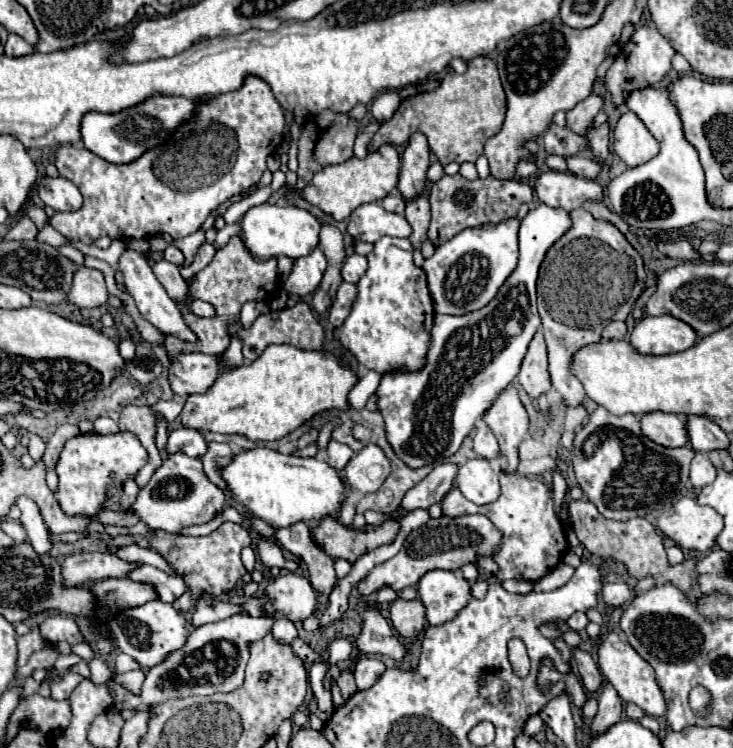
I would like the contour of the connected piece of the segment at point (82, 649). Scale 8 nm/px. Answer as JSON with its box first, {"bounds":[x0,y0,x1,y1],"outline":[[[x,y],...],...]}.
{"bounds":[72,642,96,662],"outline":[[[82,642],[82,644],[76,644],[74,648],[72,648],[72,652],[76,654],[76,656],[80,656],[80,658],[84,658],[86,662],[90,662],[94,656],[96,656],[96,650],[88,644],[88,642]]]}

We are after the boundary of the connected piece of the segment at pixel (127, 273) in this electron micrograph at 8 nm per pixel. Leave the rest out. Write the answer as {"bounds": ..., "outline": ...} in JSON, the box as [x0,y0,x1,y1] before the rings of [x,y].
{"bounds":[118,248,198,342],"outline":[[[126,248],[126,252],[122,254],[118,266],[120,266],[120,270],[124,272],[126,292],[136,300],[136,306],[138,306],[140,314],[142,314],[150,324],[154,324],[154,326],[156,326],[162,334],[166,334],[166,336],[170,334],[170,336],[176,336],[176,338],[180,338],[180,340],[184,340],[184,342],[198,342],[196,334],[186,326],[180,308],[178,308],[176,302],[166,294],[166,290],[160,286],[160,282],[156,280],[152,268],[148,266],[148,262],[146,262],[146,258],[144,258],[142,254],[138,254],[136,250]]]}

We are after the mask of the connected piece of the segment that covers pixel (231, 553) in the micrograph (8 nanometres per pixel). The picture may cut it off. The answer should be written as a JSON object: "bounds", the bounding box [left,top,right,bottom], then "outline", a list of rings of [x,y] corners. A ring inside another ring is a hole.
{"bounds":[150,522,250,612],"outline":[[[224,522],[218,530],[214,530],[208,536],[182,536],[182,534],[168,534],[166,530],[156,530],[150,534],[150,548],[158,552],[170,566],[172,570],[184,578],[188,586],[188,594],[184,598],[176,598],[172,606],[176,612],[192,612],[192,602],[200,598],[200,594],[208,596],[222,596],[236,588],[240,578],[244,576],[244,564],[240,560],[240,552],[244,546],[250,546],[250,532],[232,522]],[[174,552],[174,560],[172,560]]]}

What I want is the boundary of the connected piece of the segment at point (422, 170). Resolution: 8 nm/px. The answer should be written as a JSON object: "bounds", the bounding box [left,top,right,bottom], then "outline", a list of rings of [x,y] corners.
{"bounds":[398,132,430,200],"outline":[[[416,132],[408,140],[404,154],[402,154],[402,168],[400,168],[400,180],[398,180],[398,190],[406,200],[416,198],[422,194],[424,184],[426,184],[426,170],[430,166],[430,150],[428,150],[428,140],[424,134]]]}

